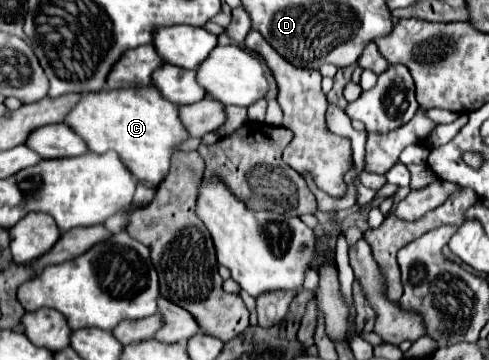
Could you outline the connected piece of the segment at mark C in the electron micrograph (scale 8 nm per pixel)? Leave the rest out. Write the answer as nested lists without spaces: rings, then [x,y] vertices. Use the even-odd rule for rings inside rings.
[[[155,86],[83,94],[65,124],[69,124],[87,142],[91,152],[103,154],[107,150],[115,150],[137,180],[145,180],[155,186],[159,186],[159,182],[169,174],[171,158],[179,150],[177,146],[191,138],[179,118],[179,106],[163,98]]]

